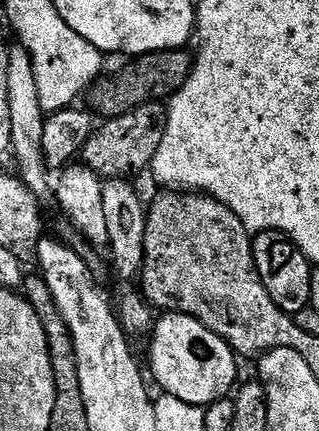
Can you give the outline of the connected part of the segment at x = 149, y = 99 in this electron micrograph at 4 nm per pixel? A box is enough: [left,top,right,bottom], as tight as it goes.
[85,48,193,118]

